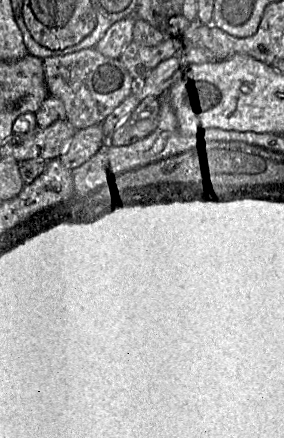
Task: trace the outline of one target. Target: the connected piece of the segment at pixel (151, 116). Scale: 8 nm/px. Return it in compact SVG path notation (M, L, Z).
M149 96L141 100L128 119L116 127L106 143L129 145L150 135L158 127L160 105L159 97Z

